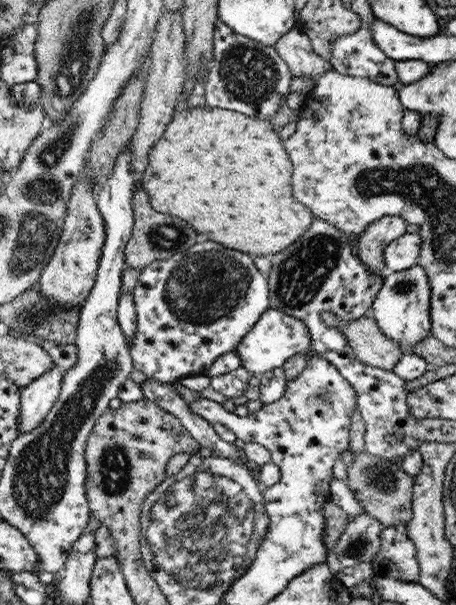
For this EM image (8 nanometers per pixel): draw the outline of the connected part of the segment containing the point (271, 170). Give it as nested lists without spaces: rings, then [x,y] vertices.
[[[207,106],[190,107],[174,112],[163,137],[149,151],[149,165],[145,177],[141,176],[138,188],[151,191],[151,203],[159,211],[175,215],[199,229],[207,239],[241,249],[252,257],[267,256],[285,251],[311,227],[315,217],[302,203],[297,203],[291,193],[293,165],[283,149],[283,141],[273,131],[270,120],[259,121],[235,111]]]

